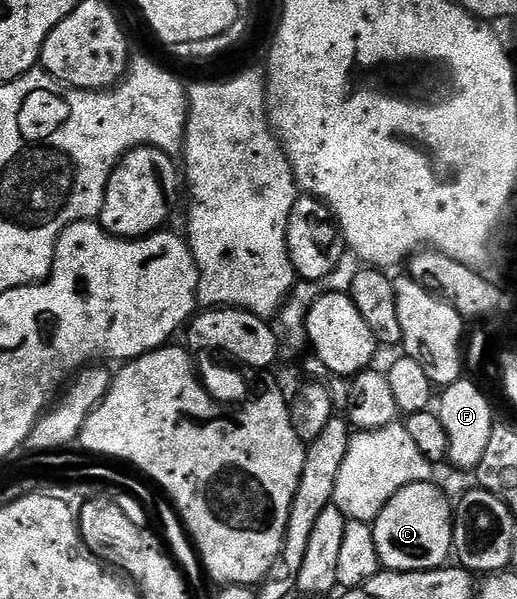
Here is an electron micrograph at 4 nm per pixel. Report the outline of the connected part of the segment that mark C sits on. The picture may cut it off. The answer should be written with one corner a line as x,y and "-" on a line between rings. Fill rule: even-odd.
429,481
403,487
372,522
375,551
379,551
382,566
395,573
442,568
453,553
454,512
454,506
451,501
449,505
444,491
436,489

